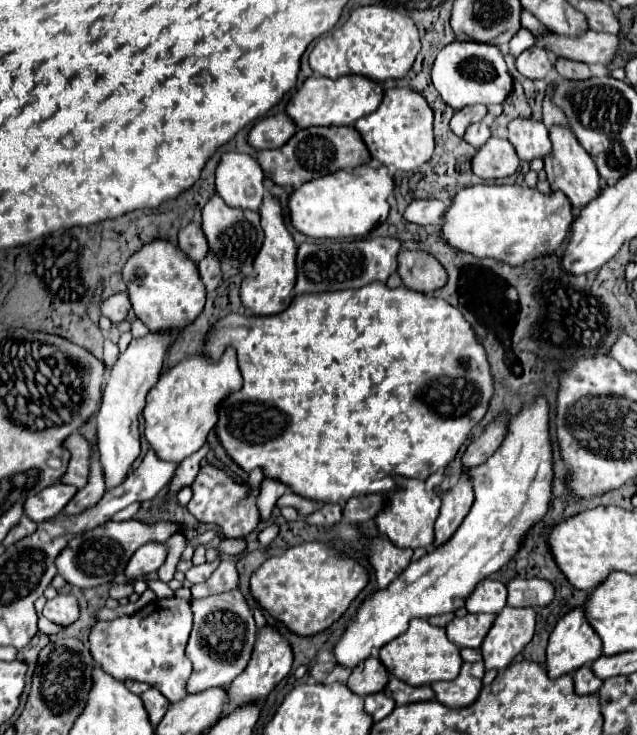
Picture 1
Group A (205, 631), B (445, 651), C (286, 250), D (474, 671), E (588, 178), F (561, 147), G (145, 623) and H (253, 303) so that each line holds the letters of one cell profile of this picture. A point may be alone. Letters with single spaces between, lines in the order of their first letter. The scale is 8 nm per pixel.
A
B
C H
D
E F
G

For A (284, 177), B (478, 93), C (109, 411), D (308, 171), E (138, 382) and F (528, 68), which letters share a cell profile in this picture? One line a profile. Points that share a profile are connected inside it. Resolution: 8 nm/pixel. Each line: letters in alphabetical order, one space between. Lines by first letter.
A D
B
C E
F

